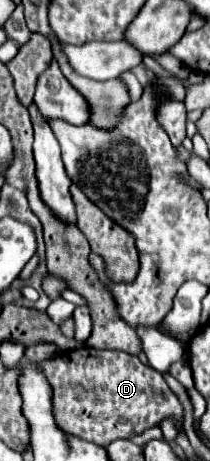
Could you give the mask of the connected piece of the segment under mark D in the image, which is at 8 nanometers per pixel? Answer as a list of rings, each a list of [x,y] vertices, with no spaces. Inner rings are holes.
[[[81,347],[69,353],[59,353],[57,357],[45,363],[43,371],[53,387],[55,421],[69,435],[77,435],[97,445],[109,445],[115,439],[127,439],[133,435],[141,435],[151,427],[159,427],[159,423],[167,417],[173,417],[177,421],[177,433],[183,433],[183,405],[167,387],[163,375],[141,363],[141,359],[135,355],[129,355],[125,351],[97,351]]]

